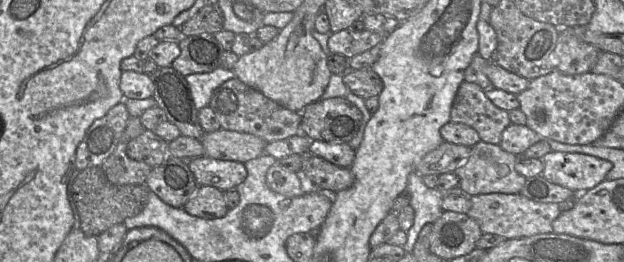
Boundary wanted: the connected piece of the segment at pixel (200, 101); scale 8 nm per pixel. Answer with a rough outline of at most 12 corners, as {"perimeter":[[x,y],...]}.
{"perimeter":[[218,67],[185,76],[198,110],[210,104],[213,91],[235,78]]}

